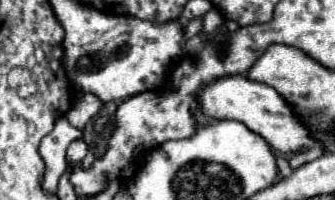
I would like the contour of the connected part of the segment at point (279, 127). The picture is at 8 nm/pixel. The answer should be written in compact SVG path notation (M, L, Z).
M241 75L221 77L203 89L199 103L201 111L207 117L241 121L249 131L261 135L269 143L269 147L279 153L297 153L313 145L313 141L309 141L305 125L301 125L297 117L293 117L293 111L289 109L289 105L285 105L285 99L265 83L257 83Z

